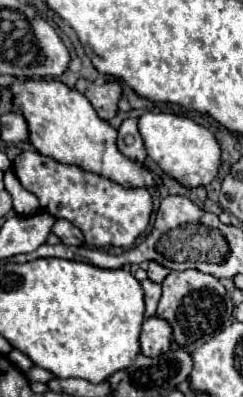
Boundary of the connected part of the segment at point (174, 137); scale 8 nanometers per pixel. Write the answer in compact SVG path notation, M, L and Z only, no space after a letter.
M146 112L138 120L138 128L144 138L148 156L162 168L162 172L176 178L180 184L196 188L206 186L216 178L222 156L220 142L210 130L196 124L192 118L164 112Z

